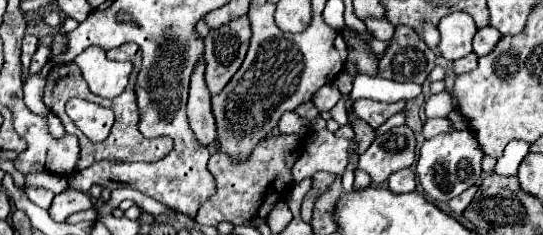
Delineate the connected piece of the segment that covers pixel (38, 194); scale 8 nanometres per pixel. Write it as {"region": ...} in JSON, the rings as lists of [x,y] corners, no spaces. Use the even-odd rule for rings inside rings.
{"region":[[[26,188],[26,194],[28,198],[38,204],[40,208],[48,210],[50,204],[52,204],[52,198],[54,198],[54,192],[52,190],[44,190],[44,188]]]}

